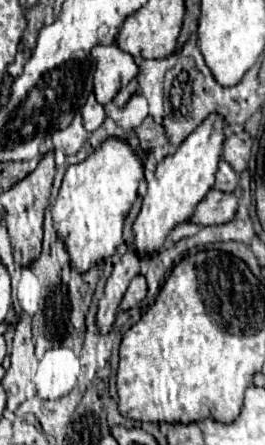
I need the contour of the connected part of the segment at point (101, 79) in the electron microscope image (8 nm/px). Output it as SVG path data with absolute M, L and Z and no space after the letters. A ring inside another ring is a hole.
M99 45L91 51L97 69L93 91L99 103L107 105L113 101L117 91L123 87L123 71L125 71L125 85L137 77L139 67L129 53L123 53L117 45Z

